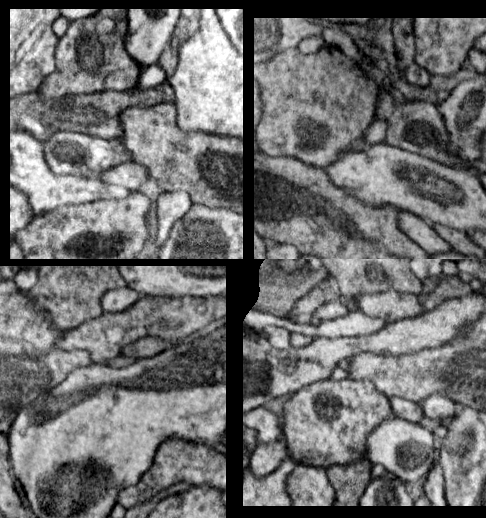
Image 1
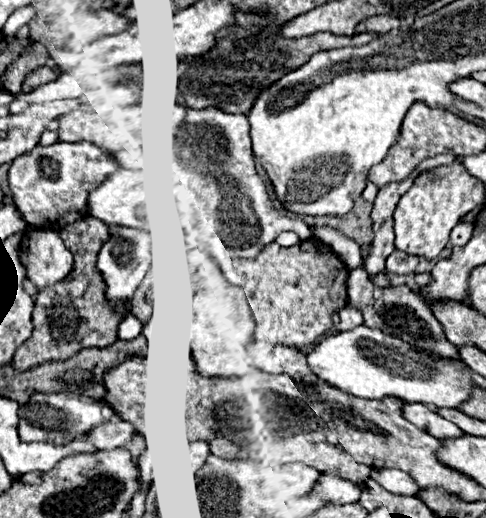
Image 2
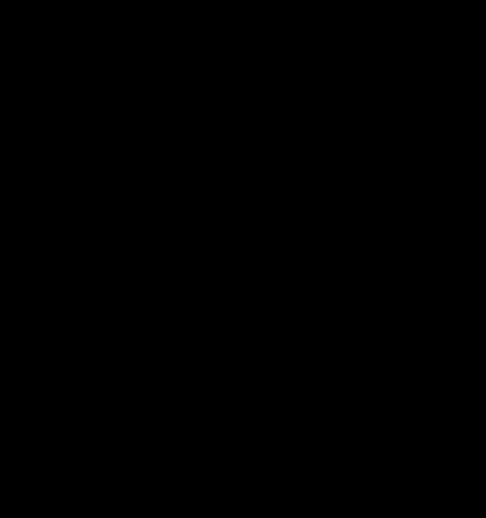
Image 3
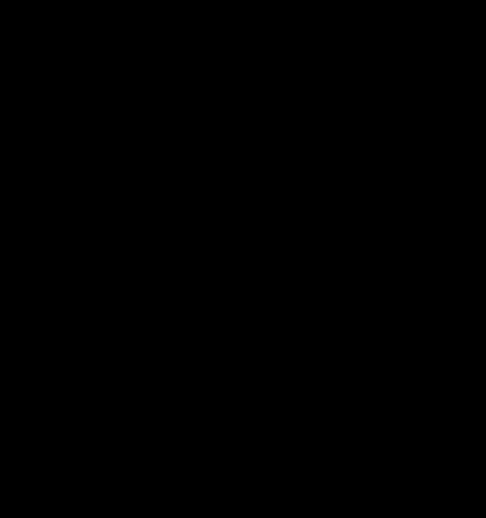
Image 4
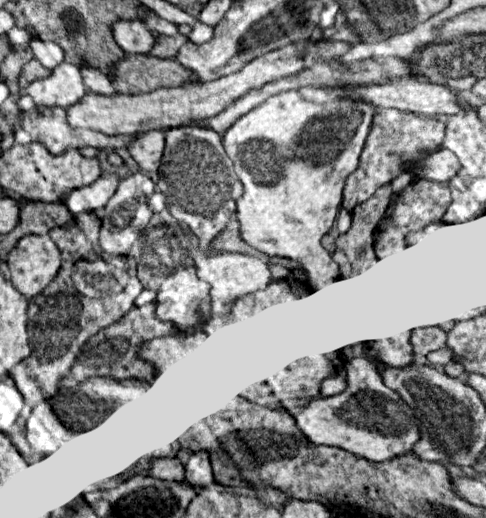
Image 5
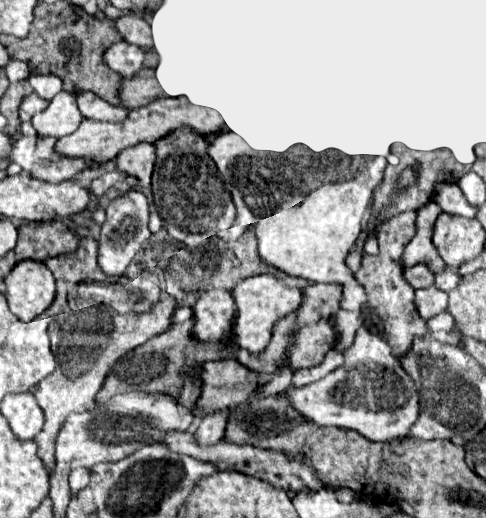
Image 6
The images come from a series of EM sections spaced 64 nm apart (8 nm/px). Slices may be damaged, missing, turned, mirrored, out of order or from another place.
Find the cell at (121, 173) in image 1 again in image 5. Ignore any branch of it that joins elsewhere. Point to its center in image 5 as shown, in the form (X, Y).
(168, 469)

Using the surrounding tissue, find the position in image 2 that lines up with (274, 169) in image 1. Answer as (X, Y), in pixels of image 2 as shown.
(275, 388)

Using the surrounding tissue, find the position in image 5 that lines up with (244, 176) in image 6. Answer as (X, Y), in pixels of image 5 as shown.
(254, 161)

